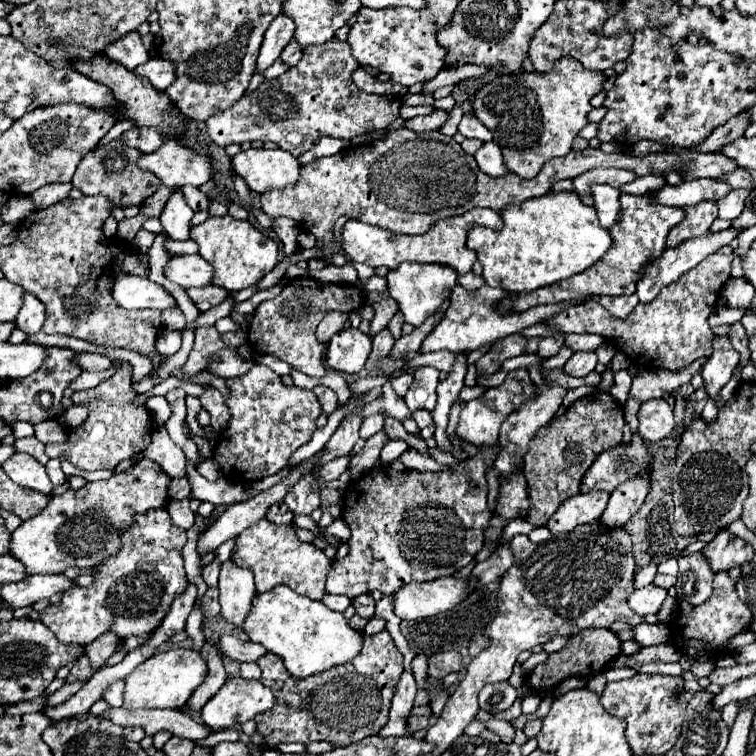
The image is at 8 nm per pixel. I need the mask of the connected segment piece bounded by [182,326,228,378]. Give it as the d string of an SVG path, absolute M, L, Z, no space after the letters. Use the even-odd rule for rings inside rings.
M202 326L202 328L196 328L196 340L194 340L194 346L192 346L192 352L188 356L188 362L184 364L182 368L182 374L186 378L192 378L192 376L198 376L200 372L204 372L212 358L222 350L222 348L228 348L228 344L222 340L220 332L214 328L214 326Z

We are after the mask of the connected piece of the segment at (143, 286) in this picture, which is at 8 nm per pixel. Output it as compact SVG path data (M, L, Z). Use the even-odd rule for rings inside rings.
M124 276L114 280L112 296L122 308L156 308L166 310L176 306L176 298L160 284L148 280L148 276Z

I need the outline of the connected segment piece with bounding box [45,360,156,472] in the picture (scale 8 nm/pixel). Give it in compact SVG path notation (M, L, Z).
M120 360L114 376L100 382L96 388L86 392L74 392L72 402L76 406L86 406L88 418L82 426L68 430L68 440L58 444L46 444L45 452L50 458L66 456L78 470L114 470L122 460L144 452L152 442L152 432L156 424L152 420L146 404L136 404L138 392L132 388L132 364Z

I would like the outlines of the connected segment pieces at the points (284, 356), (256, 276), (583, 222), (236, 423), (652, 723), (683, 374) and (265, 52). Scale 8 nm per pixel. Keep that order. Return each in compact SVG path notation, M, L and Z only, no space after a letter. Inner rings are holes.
M300 278L300 282L308 282L308 290L304 290L296 280L290 280L282 294L274 300L262 302L250 322L250 342L256 352L272 354L288 364L292 364L296 370L320 378L324 376L324 344L316 340L316 326L322 320L322 316L328 310L340 310L350 312L358 310L364 304L364 292L356 286L338 286L338 284L324 284L314 278Z
M226 214L226 216L210 216L206 222L202 222L200 226L194 226L190 232L190 238L200 246L200 256L210 262L214 266L214 284L226 288L228 292L238 292L242 288L248 288L252 284L256 284L258 280L262 280L278 262L278 242L274 242L272 238L264 236L258 228L254 228L250 222L244 220L236 220L234 216Z
M574 190L512 204L502 212L502 218L504 228L500 232L472 226L466 246L476 250L486 284L514 294L532 292L580 274L612 248L612 236L598 224L596 208L582 204Z
M254 364L250 372L238 378L226 380L228 394L224 394L224 402L230 410L230 422L222 428L218 436L218 444L214 448L214 460L220 464L222 474L228 480L236 482L256 482L264 476L276 474L286 467L288 460L302 444L308 442L308 436L316 430L316 418L322 414L322 406L312 390L304 390L298 386L284 386L280 376L272 372L268 366Z
M636 674L630 680L608 682L600 702L612 716L626 722L626 740L634 754L666 754L680 736L688 704L682 678L662 674Z
M700 358L692 364L688 364L682 370L642 370L632 379L630 394L638 398L642 403L650 398L660 398L664 394L670 394L672 390L678 390L682 384L688 384L694 374L702 370L706 364L706 358Z
M280 14L264 34L260 56L256 62L256 72L262 74L264 70L268 70L280 58L282 48L290 40L292 40L292 20L288 20L288 16L284 16L284 14Z

